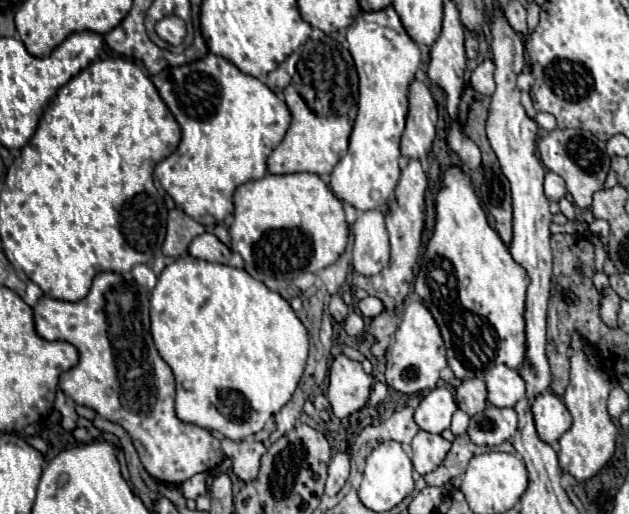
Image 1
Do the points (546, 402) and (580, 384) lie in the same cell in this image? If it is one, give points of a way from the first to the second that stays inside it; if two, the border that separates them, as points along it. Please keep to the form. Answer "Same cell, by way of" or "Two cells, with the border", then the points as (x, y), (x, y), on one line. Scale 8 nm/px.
Two cells, with the border (557, 444), (563, 433), (566, 433), (572, 425), (571, 414), (562, 397)

